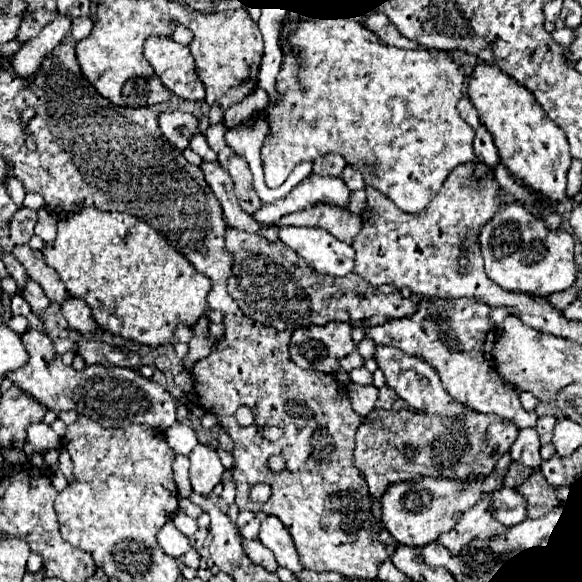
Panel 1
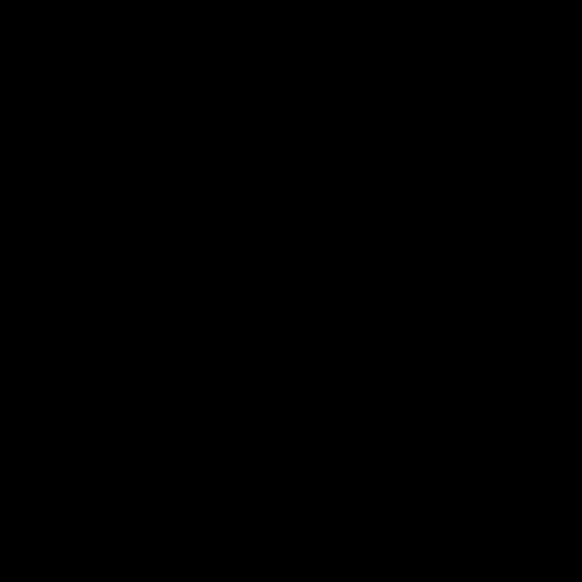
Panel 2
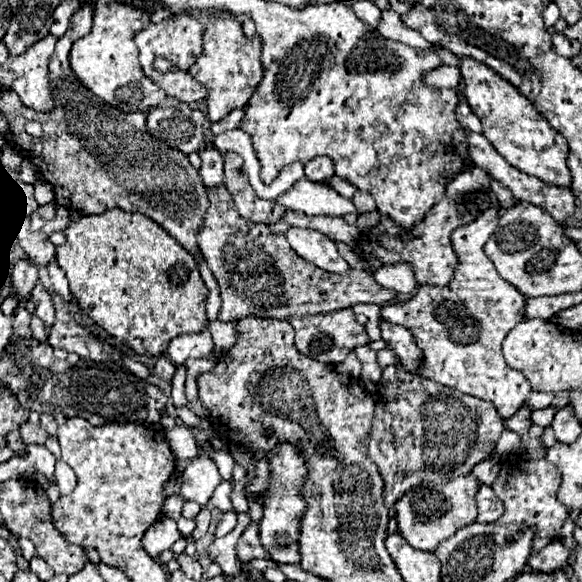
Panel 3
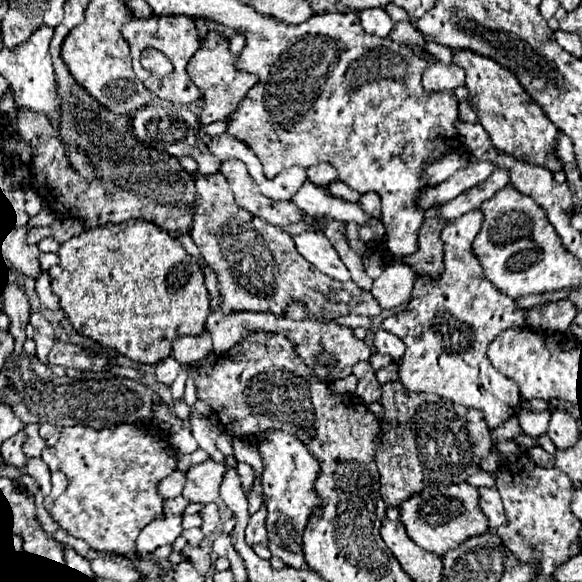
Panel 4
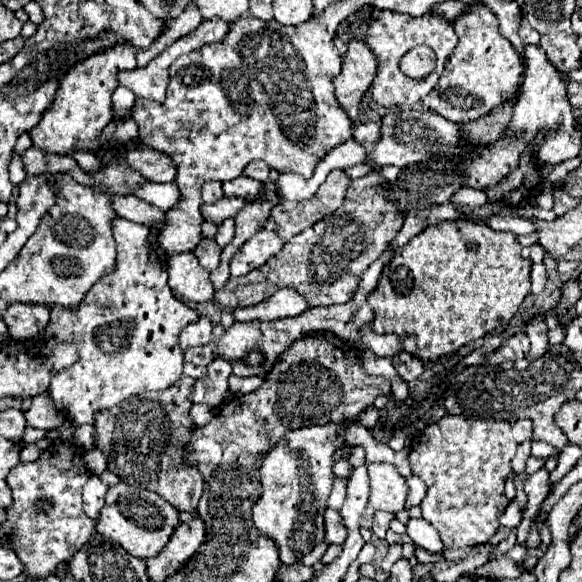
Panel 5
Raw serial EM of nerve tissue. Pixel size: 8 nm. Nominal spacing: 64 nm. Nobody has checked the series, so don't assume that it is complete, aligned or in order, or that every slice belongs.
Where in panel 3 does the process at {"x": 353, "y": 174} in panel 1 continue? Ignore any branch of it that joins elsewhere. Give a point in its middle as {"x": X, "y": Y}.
{"x": 346, "y": 188}

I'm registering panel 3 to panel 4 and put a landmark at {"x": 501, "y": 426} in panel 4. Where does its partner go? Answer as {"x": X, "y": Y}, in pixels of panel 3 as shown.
{"x": 508, "y": 417}

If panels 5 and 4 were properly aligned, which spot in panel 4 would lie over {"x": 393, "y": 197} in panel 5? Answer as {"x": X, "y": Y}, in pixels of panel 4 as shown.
{"x": 183, "y": 190}

